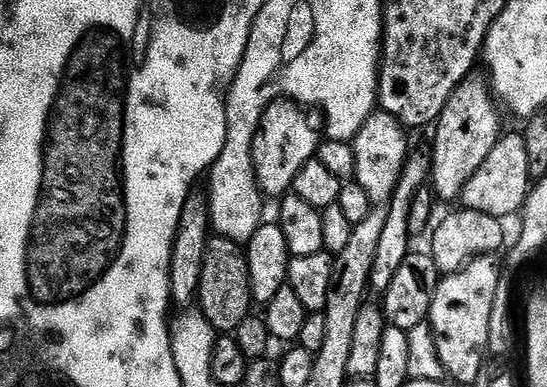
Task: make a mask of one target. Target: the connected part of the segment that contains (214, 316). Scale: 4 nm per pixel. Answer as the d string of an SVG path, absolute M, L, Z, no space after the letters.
M215 235L207 242L203 255L203 266L199 275L197 308L209 319L216 334L231 335L241 323L241 319L252 316L251 284L249 283L249 263L244 246L238 241L230 241Z

